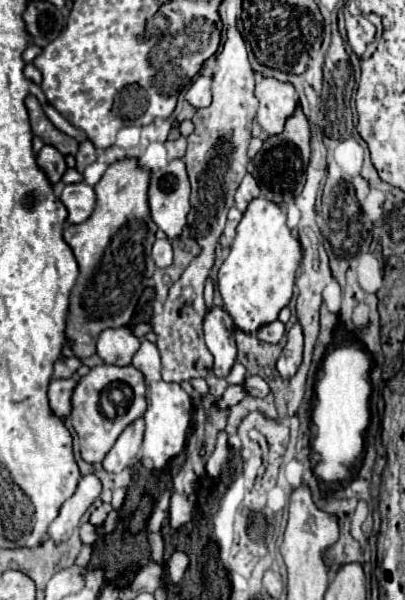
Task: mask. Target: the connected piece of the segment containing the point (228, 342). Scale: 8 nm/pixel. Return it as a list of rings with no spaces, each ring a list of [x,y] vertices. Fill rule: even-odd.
[[[212,306],[204,316],[206,346],[214,356],[214,374],[224,378],[236,362],[234,322],[222,306]]]

